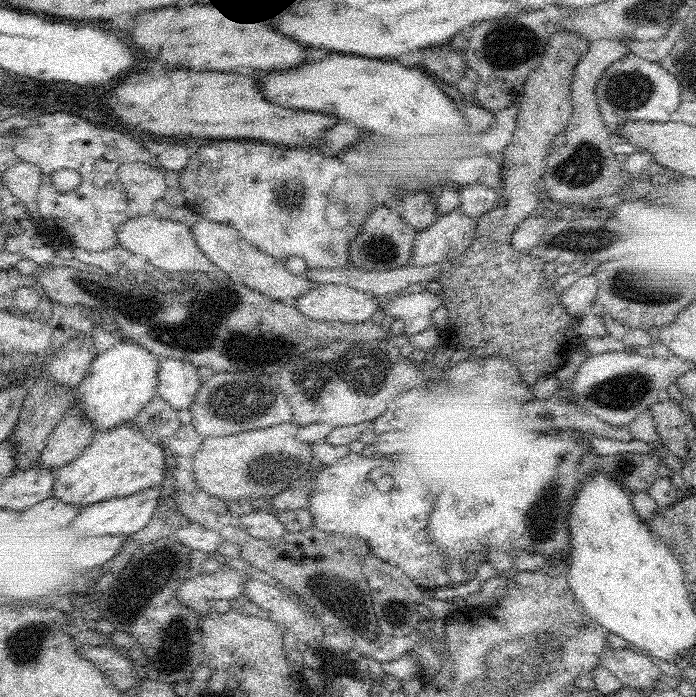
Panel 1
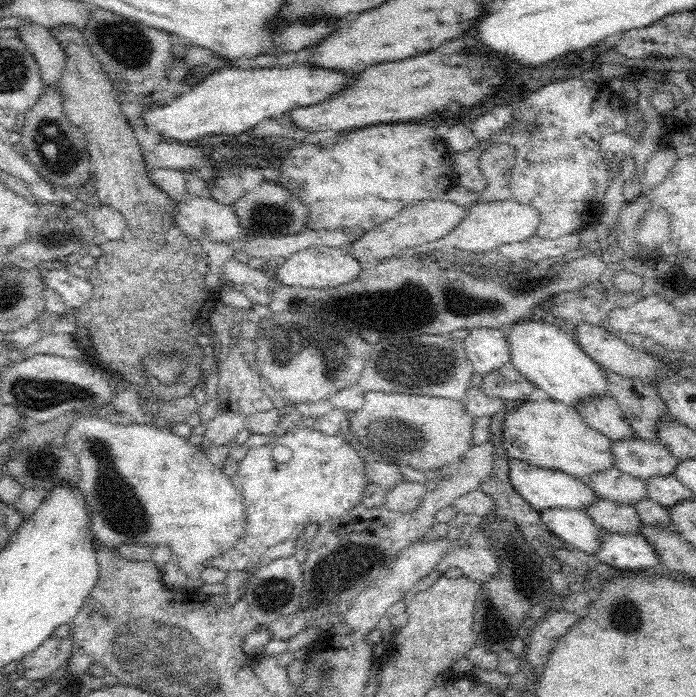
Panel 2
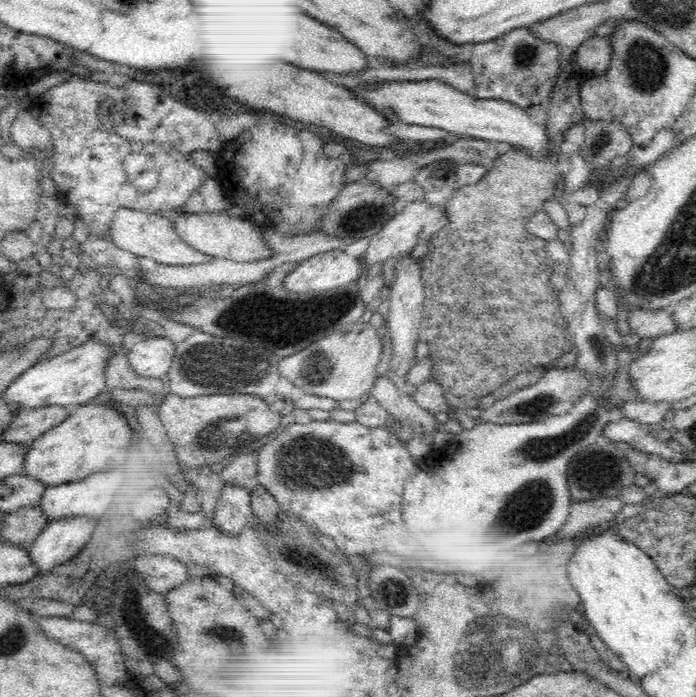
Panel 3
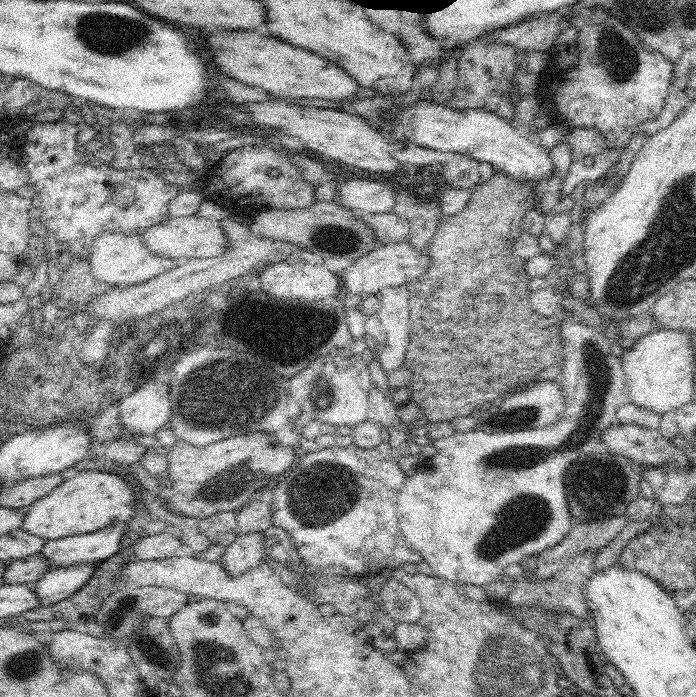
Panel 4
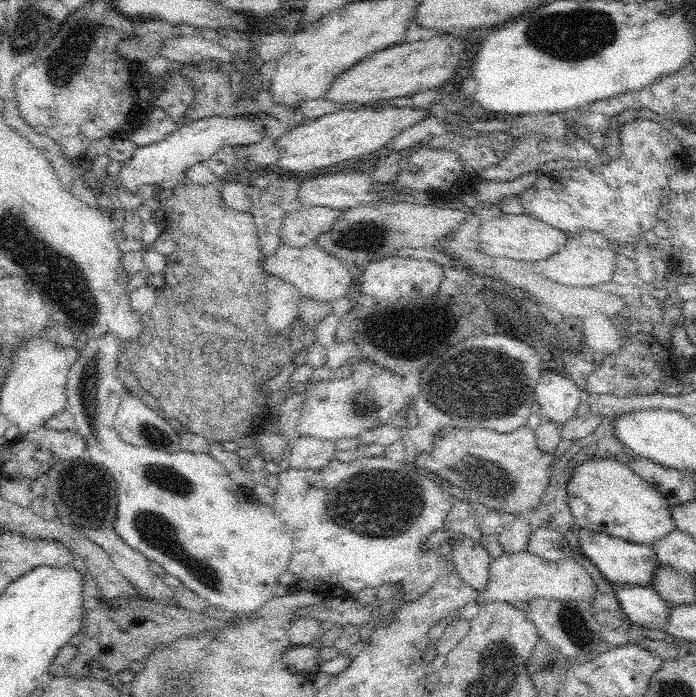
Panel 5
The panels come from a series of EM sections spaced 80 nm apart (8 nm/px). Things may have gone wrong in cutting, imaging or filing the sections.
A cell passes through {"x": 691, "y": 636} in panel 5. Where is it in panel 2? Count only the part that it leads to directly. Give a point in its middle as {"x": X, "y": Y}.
{"x": 624, "y": 552}

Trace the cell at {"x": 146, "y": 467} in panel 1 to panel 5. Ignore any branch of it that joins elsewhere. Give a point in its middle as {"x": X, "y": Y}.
{"x": 603, "y": 495}

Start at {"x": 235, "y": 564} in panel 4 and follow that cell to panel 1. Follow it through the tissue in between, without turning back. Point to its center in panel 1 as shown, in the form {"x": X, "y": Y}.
{"x": 263, "y": 525}

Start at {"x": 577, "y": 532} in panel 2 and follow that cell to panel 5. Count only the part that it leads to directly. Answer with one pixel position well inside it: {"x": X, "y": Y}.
{"x": 643, "y": 606}

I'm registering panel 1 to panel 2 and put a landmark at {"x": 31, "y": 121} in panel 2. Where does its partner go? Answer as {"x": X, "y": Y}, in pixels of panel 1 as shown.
{"x": 601, "y": 135}

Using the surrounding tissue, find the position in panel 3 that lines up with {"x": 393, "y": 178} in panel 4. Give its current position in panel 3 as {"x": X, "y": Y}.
{"x": 405, "y": 154}

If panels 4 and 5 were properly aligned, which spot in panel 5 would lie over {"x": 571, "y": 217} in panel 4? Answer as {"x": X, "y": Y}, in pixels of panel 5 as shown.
{"x": 120, "y": 216}

